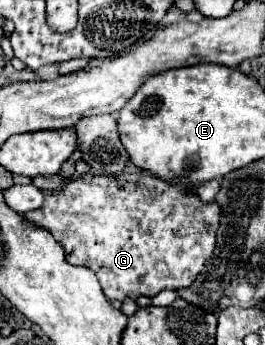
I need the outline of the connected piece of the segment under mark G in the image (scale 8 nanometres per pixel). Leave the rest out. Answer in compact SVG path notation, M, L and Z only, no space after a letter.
M121 172L117 176L85 174L69 180L57 194L47 194L45 202L23 218L37 228L49 230L63 246L69 264L93 270L101 282L103 294L109 300L123 302L127 296L133 300L139 296L153 298L161 290L191 286L205 262L213 256L219 206L215 202L203 202L195 192L181 190L145 172Z

